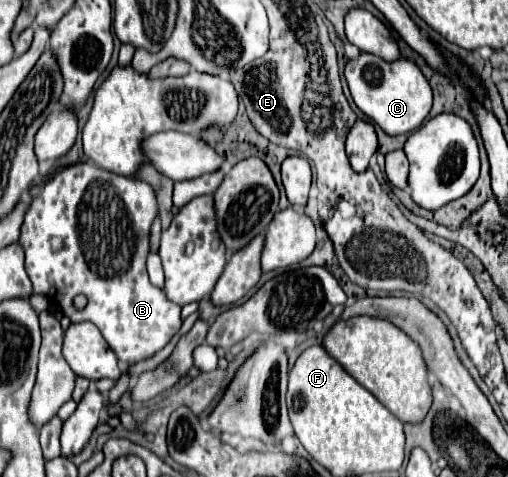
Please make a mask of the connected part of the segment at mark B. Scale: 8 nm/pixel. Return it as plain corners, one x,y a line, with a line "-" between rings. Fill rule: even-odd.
79,162
57,172
31,200
19,238
19,244
25,248
25,270
33,284
33,294
45,294
55,300
63,308
63,314
71,318
71,322
93,322
101,330
109,348
115,352
117,360
129,366
143,358
151,358
165,348
179,332
183,322
181,306
171,304
165,292
155,288
147,278
145,260
149,254
149,234
155,216
157,200
153,188
147,182
107,172
91,162
-
53,236
65,242
57,252
51,248
-
77,294
87,296
89,302
85,310
73,308
73,298

